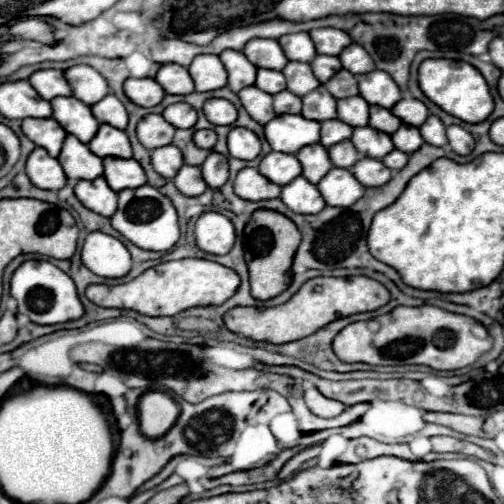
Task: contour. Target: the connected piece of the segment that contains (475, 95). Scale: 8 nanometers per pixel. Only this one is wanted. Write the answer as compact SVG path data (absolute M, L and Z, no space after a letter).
M426 59L420 65L418 79L420 79L420 89L424 91L424 95L430 101L434 101L446 113L450 113L466 123L480 123L494 109L494 101L492 101L490 89L486 85L482 73L470 63L452 61L452 59Z

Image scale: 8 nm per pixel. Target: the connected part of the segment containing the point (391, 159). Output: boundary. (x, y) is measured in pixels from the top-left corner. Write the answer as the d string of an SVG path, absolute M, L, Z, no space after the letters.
M394 149L394 151L392 151L392 153L388 153L382 161L384 161L384 165L388 165L388 169L398 171L398 169L402 169L402 167L408 163L408 155L406 155L404 151Z

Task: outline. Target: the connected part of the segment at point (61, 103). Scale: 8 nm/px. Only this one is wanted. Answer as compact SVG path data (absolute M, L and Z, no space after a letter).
M54 97L50 103L54 109L52 117L64 127L66 133L76 135L84 143L92 141L100 123L86 103L76 97Z

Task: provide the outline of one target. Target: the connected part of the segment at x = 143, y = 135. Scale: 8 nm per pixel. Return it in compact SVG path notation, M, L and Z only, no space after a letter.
M150 113L138 123L138 139L146 149L158 149L172 143L176 127L172 127L162 115Z

